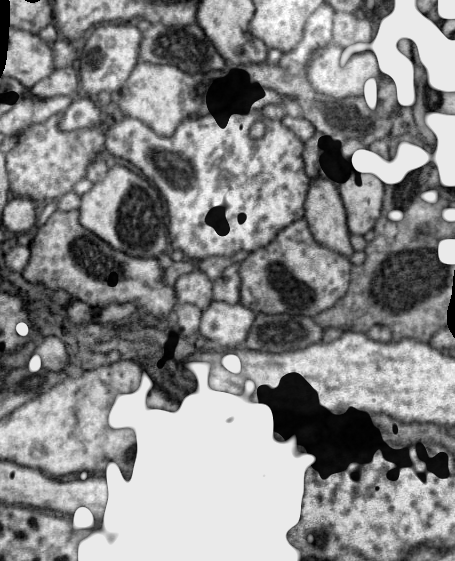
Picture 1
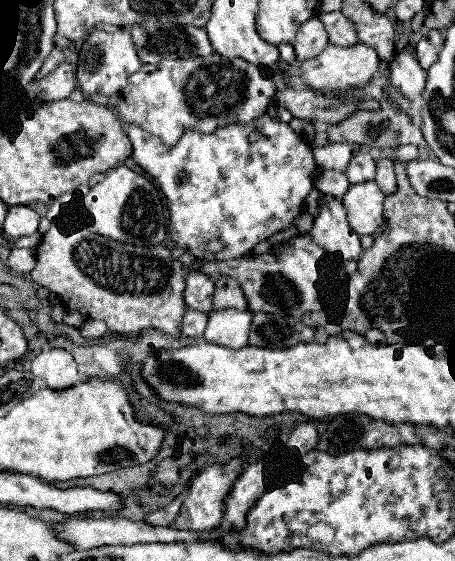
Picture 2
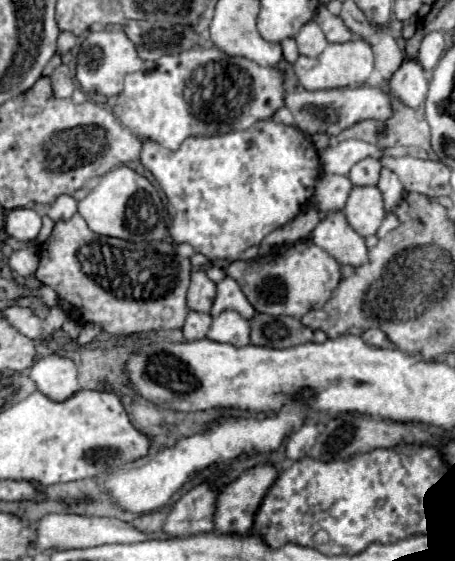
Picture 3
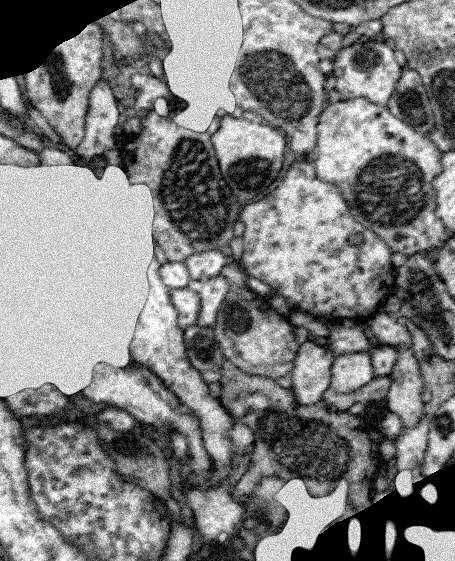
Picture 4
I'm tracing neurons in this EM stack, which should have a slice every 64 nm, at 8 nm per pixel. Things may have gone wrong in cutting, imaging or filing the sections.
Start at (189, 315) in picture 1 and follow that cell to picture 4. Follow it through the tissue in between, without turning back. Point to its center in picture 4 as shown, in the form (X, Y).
(173, 276)

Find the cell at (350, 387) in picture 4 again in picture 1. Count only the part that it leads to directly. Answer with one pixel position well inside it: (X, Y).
(362, 192)

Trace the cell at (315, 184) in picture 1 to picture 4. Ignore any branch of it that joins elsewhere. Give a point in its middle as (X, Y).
(311, 376)

